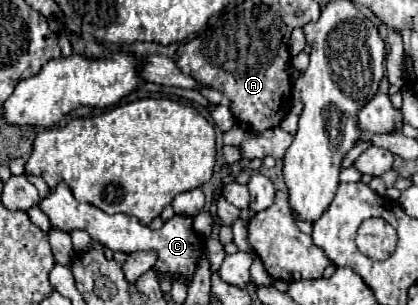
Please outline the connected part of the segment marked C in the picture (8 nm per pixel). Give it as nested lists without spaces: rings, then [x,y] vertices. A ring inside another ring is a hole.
[[[59,182],[51,190],[51,194],[47,194],[37,206],[49,216],[51,226],[55,226],[55,228],[59,228],[63,232],[71,232],[75,228],[87,230],[93,240],[101,242],[103,246],[107,246],[113,252],[121,250],[121,252],[131,254],[131,252],[137,252],[137,250],[155,250],[157,252],[155,270],[159,272],[159,276],[169,272],[173,276],[185,274],[185,276],[191,278],[195,268],[197,268],[197,258],[199,258],[199,252],[201,252],[203,238],[199,238],[193,232],[191,218],[187,218],[187,216],[175,214],[159,230],[151,230],[149,226],[139,224],[139,220],[129,216],[129,214],[107,214],[107,212],[99,210],[97,206],[93,206],[89,202],[79,202],[65,182]]]

